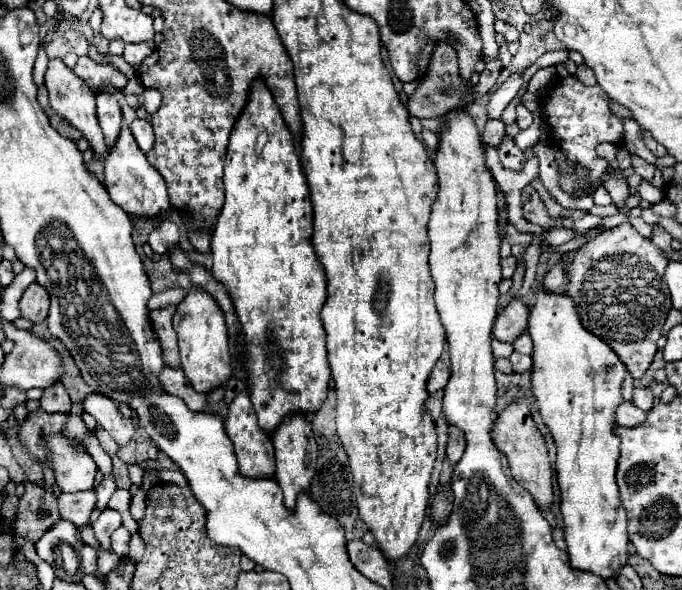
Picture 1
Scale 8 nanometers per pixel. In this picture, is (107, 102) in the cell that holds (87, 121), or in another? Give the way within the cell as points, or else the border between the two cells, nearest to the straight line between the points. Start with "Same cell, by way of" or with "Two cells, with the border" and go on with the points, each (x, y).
Two cells, with the border (97, 92), (96, 115), (99, 126), (103, 131), (103, 136), (108, 151)

